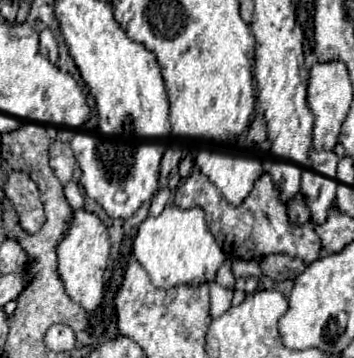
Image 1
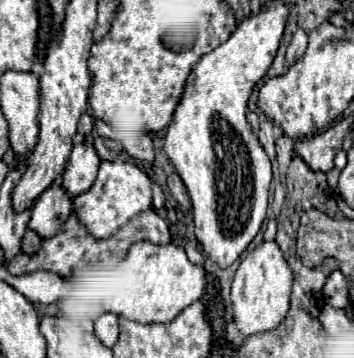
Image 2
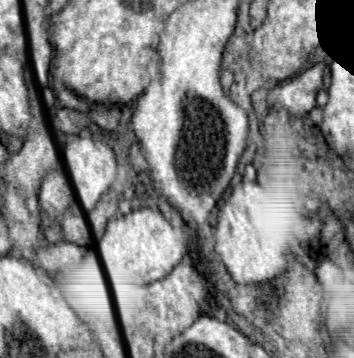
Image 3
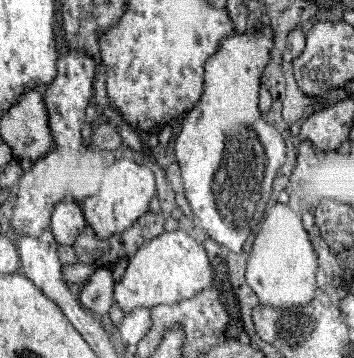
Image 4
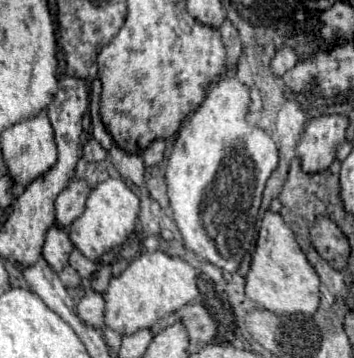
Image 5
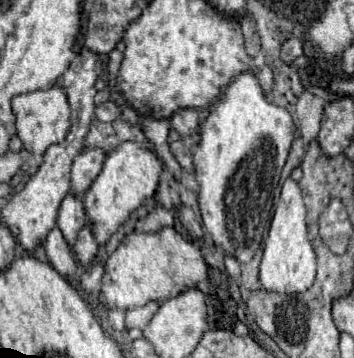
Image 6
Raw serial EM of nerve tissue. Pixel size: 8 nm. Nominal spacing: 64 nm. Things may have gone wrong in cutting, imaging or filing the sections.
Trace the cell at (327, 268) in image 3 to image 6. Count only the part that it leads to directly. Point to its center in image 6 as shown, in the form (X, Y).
(351, 316)

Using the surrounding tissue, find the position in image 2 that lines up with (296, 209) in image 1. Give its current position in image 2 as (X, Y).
(31, 230)

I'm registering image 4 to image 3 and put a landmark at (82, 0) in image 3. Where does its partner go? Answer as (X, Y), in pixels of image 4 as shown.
(127, 17)

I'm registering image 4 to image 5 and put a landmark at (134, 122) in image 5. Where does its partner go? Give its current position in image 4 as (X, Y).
(144, 108)

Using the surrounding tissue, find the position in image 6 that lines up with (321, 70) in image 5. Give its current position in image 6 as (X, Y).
(338, 54)

